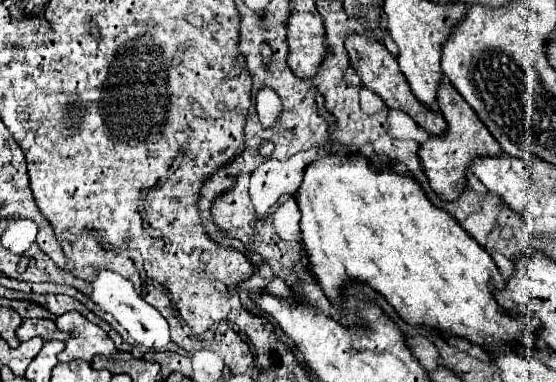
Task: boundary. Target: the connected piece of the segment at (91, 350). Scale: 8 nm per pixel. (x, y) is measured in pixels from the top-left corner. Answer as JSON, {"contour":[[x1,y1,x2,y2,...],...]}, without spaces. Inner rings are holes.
{"contour":[[79,312,61,314,57,316,55,324,59,330,69,332,69,340,65,342,65,350,59,354,59,362,69,362,77,358,91,362,97,354,111,356,115,352,115,344,105,334,105,330,83,318]]}

